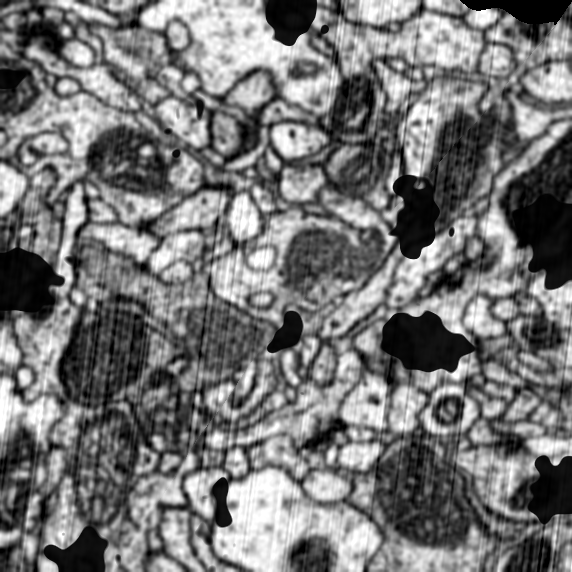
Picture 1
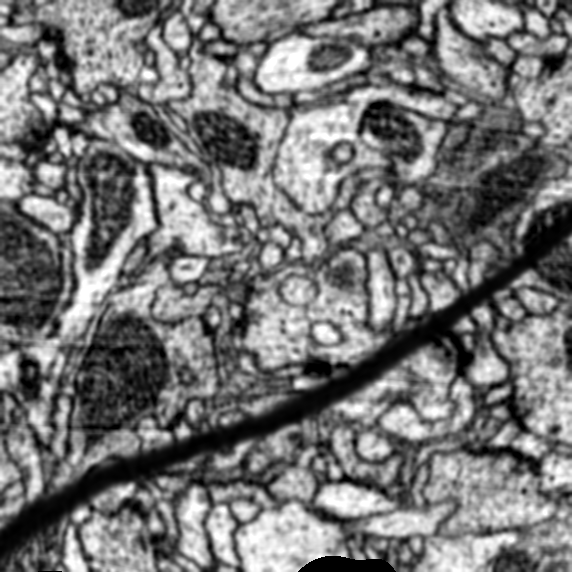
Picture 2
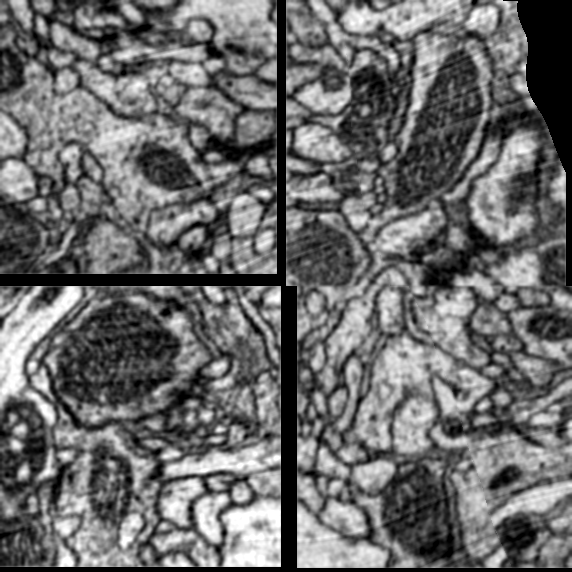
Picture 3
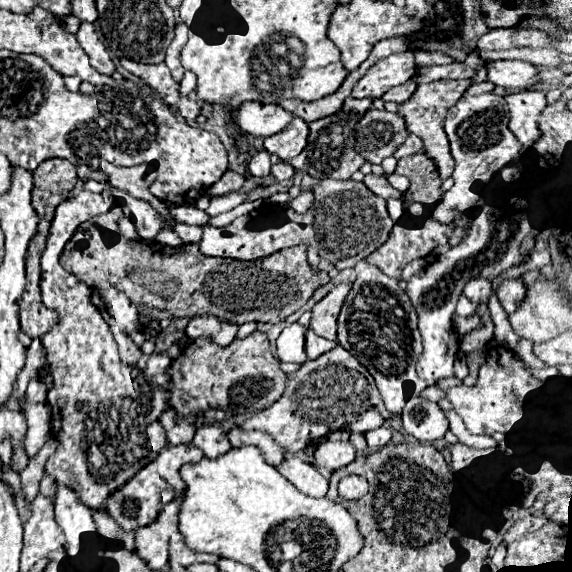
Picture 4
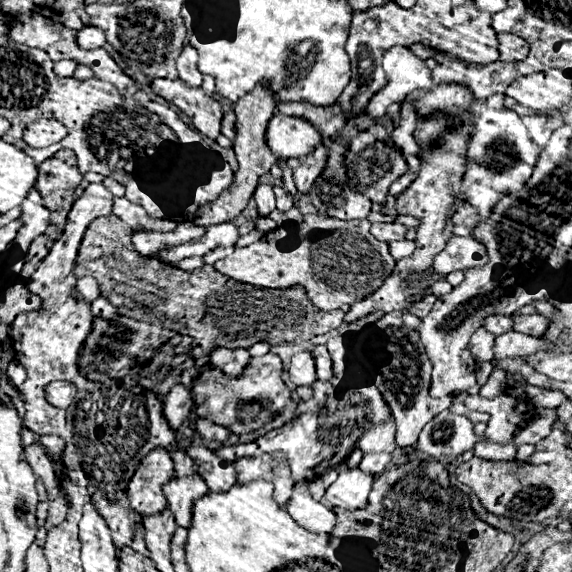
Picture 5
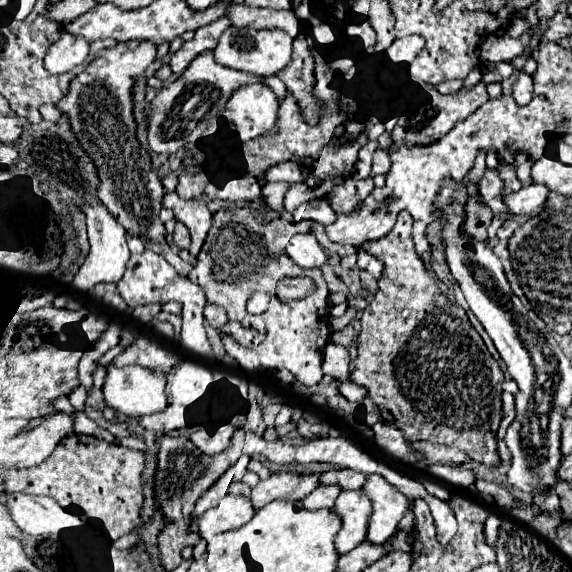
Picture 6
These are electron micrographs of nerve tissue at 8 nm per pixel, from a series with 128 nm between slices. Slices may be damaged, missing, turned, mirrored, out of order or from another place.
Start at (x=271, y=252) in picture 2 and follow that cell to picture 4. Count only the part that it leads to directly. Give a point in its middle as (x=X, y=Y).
(x=261, y=164)

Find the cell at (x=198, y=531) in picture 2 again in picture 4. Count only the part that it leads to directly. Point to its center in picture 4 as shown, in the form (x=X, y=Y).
(x=134, y=504)

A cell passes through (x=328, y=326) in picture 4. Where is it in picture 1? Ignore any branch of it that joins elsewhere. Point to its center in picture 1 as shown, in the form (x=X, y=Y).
(x=323, y=370)

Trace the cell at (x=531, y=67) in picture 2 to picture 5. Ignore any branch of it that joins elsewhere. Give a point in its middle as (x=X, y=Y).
(x=513, y=48)

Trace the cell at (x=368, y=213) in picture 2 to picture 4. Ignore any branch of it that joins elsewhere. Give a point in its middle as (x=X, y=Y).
(x=380, y=132)

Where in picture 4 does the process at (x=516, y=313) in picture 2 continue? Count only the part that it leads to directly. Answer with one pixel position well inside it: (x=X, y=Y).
(x=478, y=290)

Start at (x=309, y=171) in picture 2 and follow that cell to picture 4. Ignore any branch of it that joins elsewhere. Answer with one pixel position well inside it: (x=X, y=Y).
(x=255, y=119)

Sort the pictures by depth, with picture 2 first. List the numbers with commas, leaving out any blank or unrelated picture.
2, 6, 3, 1, 5, 4

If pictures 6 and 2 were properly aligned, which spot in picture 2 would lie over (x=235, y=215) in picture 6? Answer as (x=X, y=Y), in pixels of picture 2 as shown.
(x=335, y=246)

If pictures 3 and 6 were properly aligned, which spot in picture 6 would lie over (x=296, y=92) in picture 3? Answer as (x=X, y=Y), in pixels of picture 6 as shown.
(x=285, y=50)

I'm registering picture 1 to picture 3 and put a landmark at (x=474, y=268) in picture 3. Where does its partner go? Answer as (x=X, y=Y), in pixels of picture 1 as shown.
(x=496, y=278)

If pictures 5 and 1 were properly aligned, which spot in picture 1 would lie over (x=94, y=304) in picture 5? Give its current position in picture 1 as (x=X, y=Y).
(x=90, y=316)

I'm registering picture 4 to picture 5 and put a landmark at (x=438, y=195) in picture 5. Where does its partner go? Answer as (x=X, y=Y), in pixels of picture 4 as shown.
(x=431, y=160)

